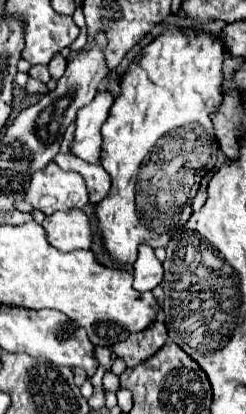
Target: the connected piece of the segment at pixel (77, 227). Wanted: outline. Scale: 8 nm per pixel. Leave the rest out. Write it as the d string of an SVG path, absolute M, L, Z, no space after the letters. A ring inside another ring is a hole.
M81 209L57 211L45 217L41 225L47 233L47 241L59 251L75 251L75 249L91 247L91 239L93 239L91 225Z

